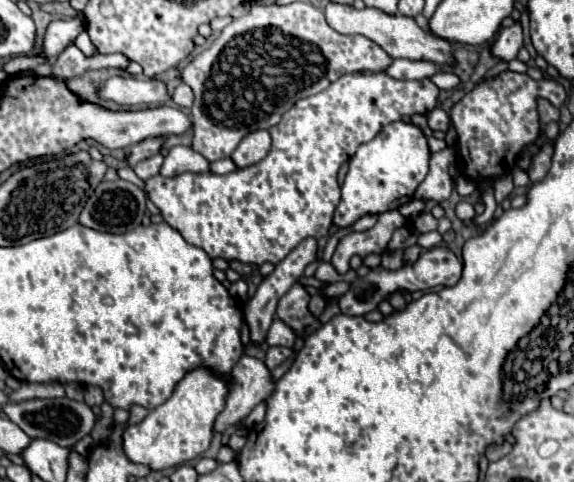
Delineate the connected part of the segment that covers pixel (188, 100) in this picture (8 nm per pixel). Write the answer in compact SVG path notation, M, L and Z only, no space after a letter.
M182 83L182 85L176 87L176 91L174 91L174 95L172 95L172 101L174 101L176 105L180 105L180 107L192 107L194 95L192 95L190 87L186 87L186 85Z

